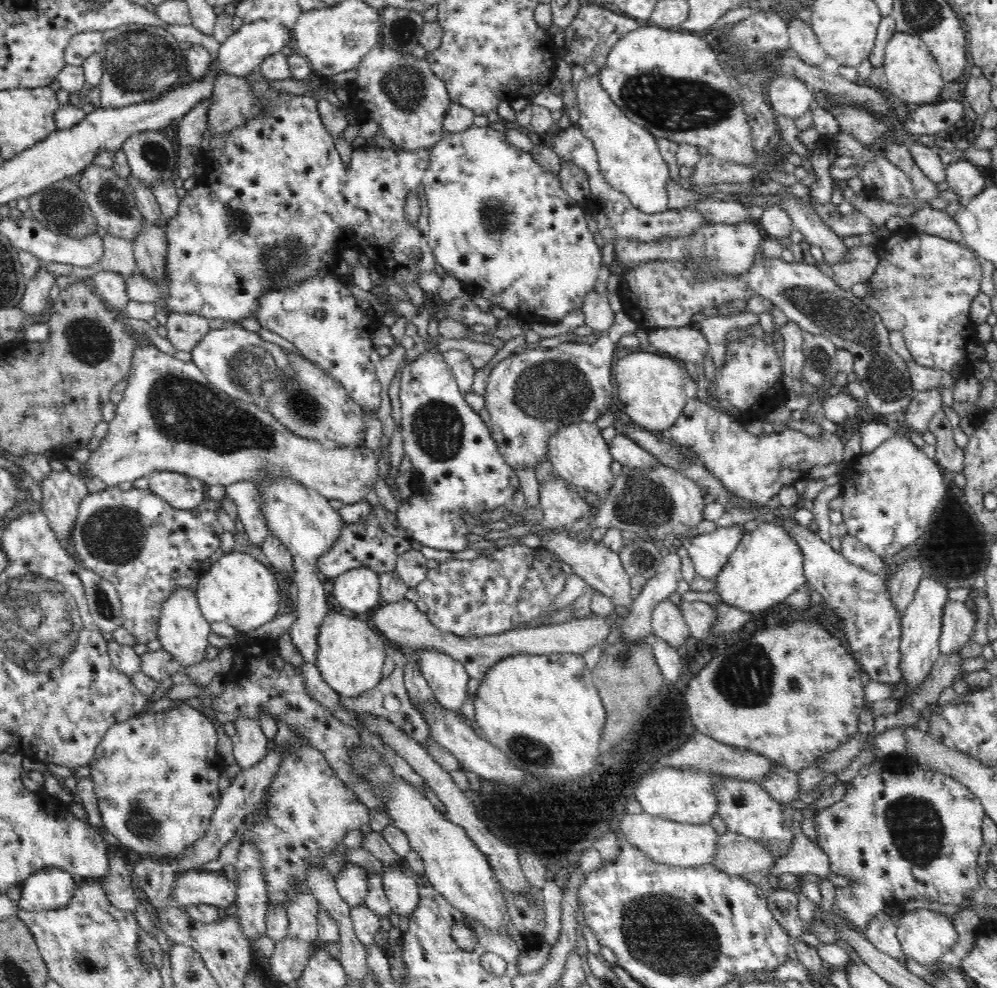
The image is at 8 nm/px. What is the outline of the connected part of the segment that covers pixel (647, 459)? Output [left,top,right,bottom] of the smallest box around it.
[609,434,665,470]

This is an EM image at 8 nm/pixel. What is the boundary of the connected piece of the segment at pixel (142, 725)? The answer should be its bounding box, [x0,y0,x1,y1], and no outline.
[89,706,223,857]

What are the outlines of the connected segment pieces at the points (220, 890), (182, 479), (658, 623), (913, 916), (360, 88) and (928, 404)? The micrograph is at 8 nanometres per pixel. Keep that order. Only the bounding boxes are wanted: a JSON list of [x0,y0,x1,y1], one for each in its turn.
[[176,869,238,908],[148,471,204,509],[651,600,693,648],[896,909,958,968],[353,44,449,150],[904,387,942,434]]

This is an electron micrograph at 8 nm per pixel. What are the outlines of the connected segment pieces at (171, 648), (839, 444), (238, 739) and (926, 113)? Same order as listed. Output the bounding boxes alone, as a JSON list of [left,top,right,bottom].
[[159,592,212,667],[670,396,845,508],[232,716,269,768],[903,100,962,135]]

